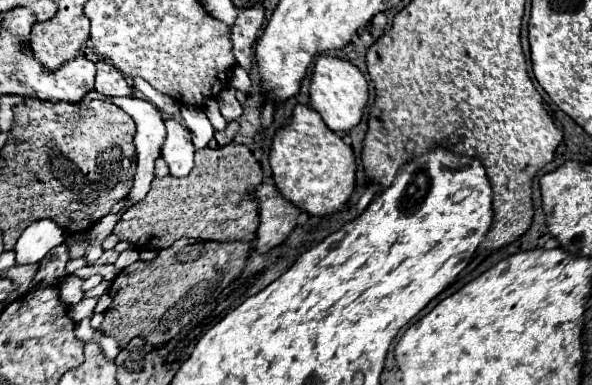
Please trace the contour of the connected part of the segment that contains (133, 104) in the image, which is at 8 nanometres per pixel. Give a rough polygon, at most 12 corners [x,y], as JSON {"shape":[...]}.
{"shape":[[114,97],[138,127],[134,187],[124,207],[146,197],[166,139],[162,111],[146,99]]}

